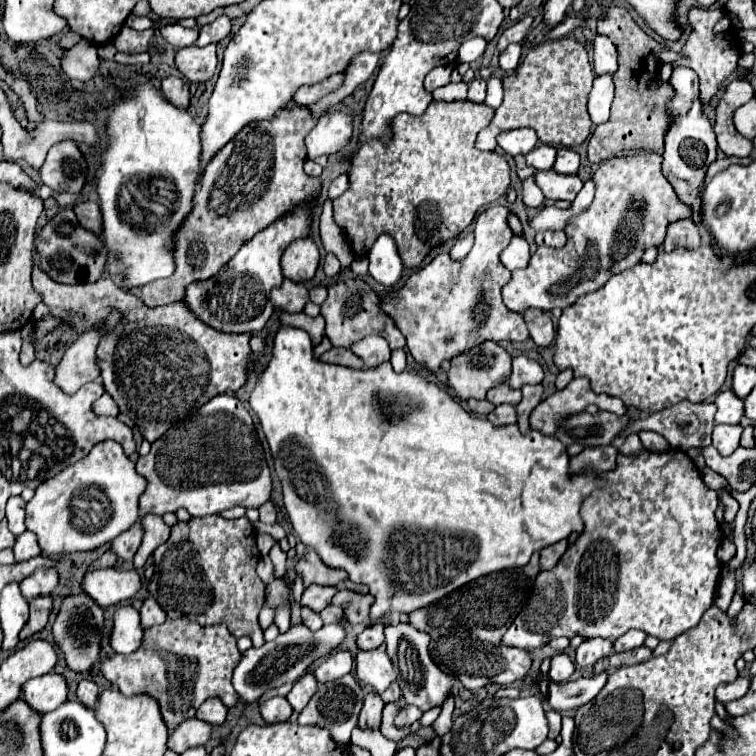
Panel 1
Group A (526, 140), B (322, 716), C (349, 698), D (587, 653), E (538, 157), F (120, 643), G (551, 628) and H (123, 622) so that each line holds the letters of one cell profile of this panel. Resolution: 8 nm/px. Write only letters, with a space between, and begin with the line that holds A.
A
B C
D
E
F H
G

